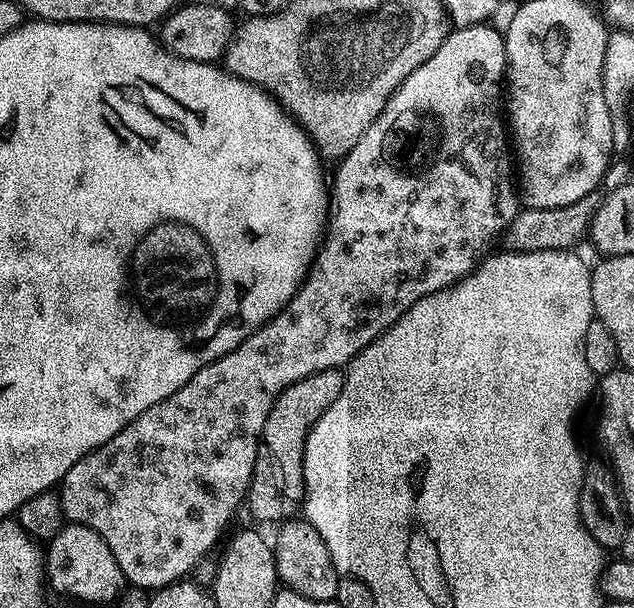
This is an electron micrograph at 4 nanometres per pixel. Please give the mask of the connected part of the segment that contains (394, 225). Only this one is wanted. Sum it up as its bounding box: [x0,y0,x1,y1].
[58,23,521,591]

